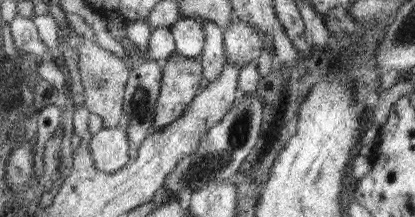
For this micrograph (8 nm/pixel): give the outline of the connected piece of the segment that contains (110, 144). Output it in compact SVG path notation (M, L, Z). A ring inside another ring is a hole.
M124 123L115 129L101 128L90 139L91 159L99 171L115 173L132 158Z

